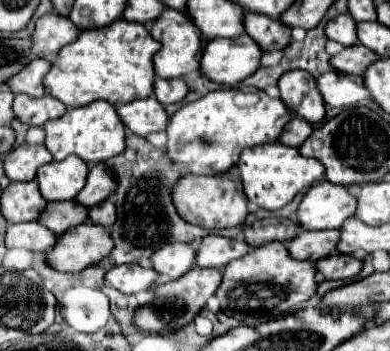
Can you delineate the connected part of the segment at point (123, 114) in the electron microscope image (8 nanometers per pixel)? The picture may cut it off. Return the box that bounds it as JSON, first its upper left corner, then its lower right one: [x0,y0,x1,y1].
[117,97,169,137]

